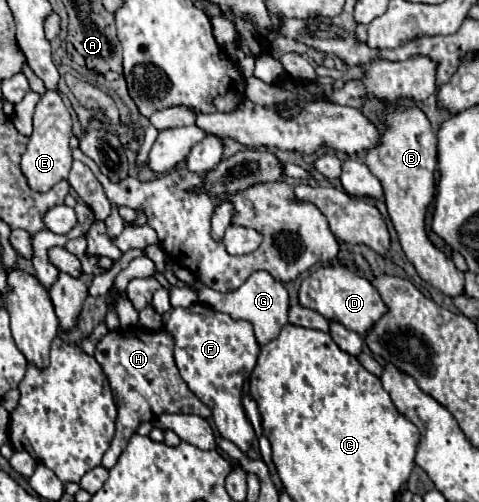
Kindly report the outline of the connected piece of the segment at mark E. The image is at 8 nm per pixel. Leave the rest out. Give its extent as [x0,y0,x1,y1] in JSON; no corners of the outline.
[22,90,72,192]

